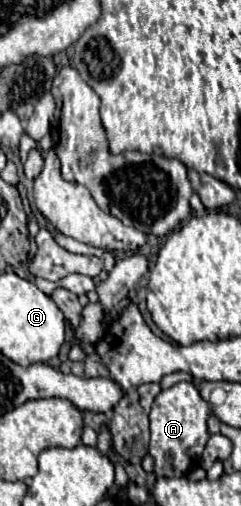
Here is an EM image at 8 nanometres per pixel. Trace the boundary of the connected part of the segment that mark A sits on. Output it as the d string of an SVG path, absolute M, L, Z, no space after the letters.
M181 381L155 397L155 403L149 413L151 421L149 455L155 461L157 477L183 477L199 463L205 443L209 439L207 419L209 419L209 403L201 399L199 391L191 381Z

